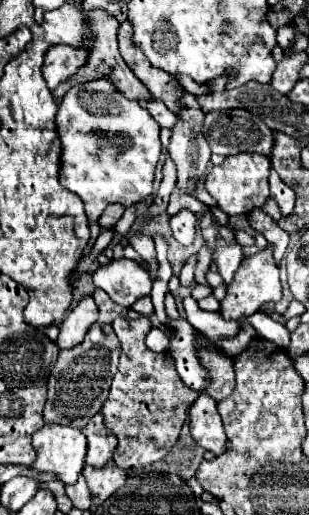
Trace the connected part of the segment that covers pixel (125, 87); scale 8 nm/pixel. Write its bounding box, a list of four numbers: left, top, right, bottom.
[53,18,153,104]

